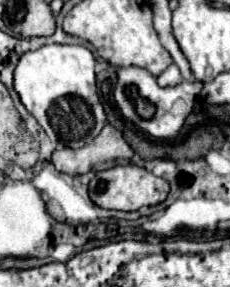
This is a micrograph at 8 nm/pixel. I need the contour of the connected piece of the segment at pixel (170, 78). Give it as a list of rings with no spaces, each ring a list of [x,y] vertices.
[[[176,64],[168,66],[168,68],[158,76],[158,84],[160,84],[162,88],[166,88],[166,86],[176,86],[176,84],[180,84],[180,82],[182,82],[182,76],[180,76],[180,70],[178,70]]]

